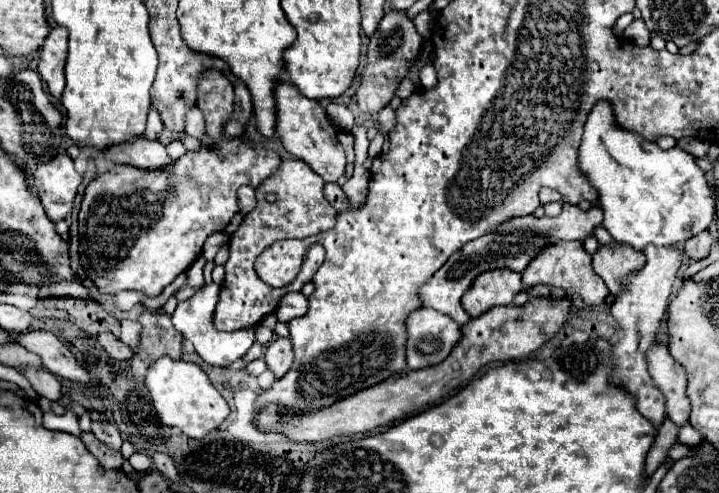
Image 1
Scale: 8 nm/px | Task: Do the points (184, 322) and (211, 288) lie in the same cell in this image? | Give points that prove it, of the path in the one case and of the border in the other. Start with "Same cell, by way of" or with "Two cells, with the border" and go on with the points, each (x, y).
Same cell, by way of (200, 310)

